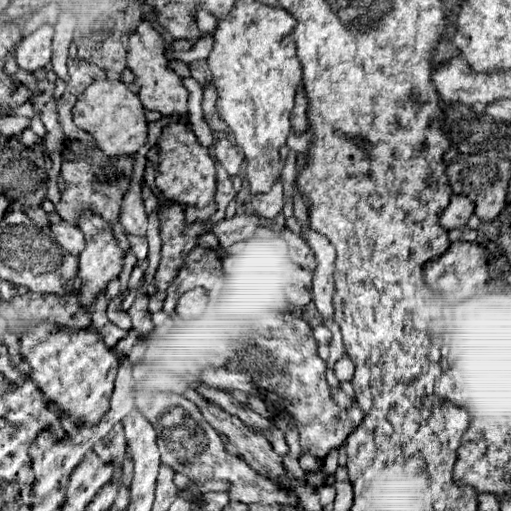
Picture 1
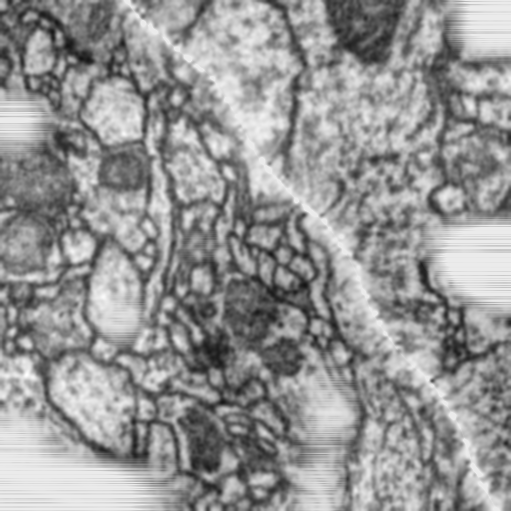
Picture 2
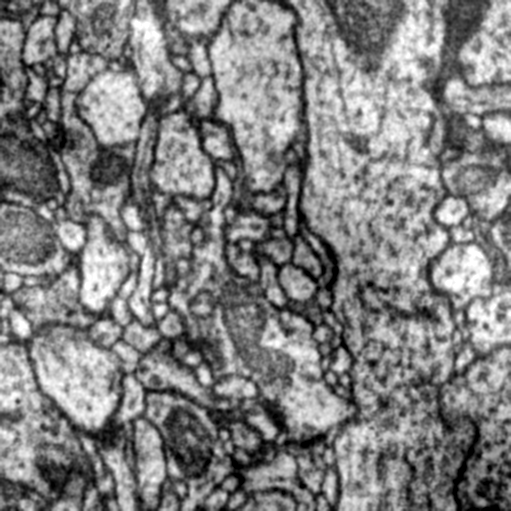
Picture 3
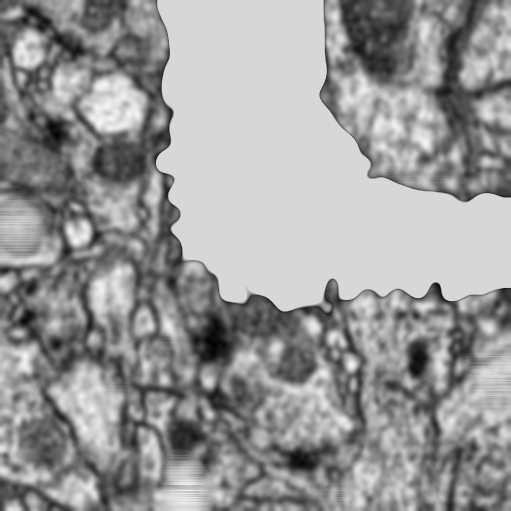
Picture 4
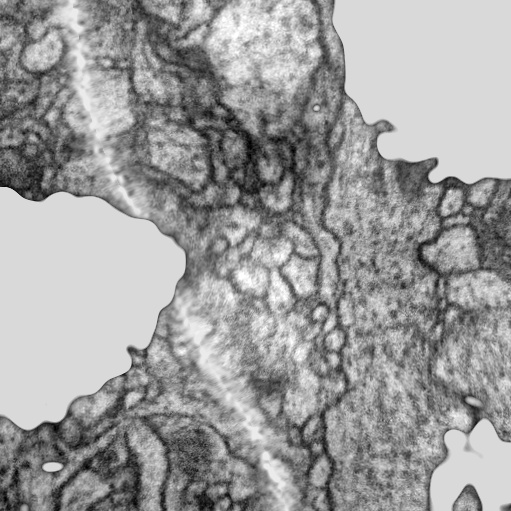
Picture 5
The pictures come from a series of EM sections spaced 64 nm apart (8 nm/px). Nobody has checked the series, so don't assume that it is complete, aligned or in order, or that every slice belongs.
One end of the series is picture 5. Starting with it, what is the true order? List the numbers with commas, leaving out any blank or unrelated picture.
5, 1, 3, 2, 4

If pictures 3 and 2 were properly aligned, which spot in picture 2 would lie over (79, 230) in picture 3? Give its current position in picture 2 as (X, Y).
(87, 237)

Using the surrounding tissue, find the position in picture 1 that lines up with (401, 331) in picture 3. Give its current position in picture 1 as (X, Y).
(396, 332)

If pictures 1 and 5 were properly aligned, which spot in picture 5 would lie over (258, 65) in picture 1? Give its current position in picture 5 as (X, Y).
(270, 51)

